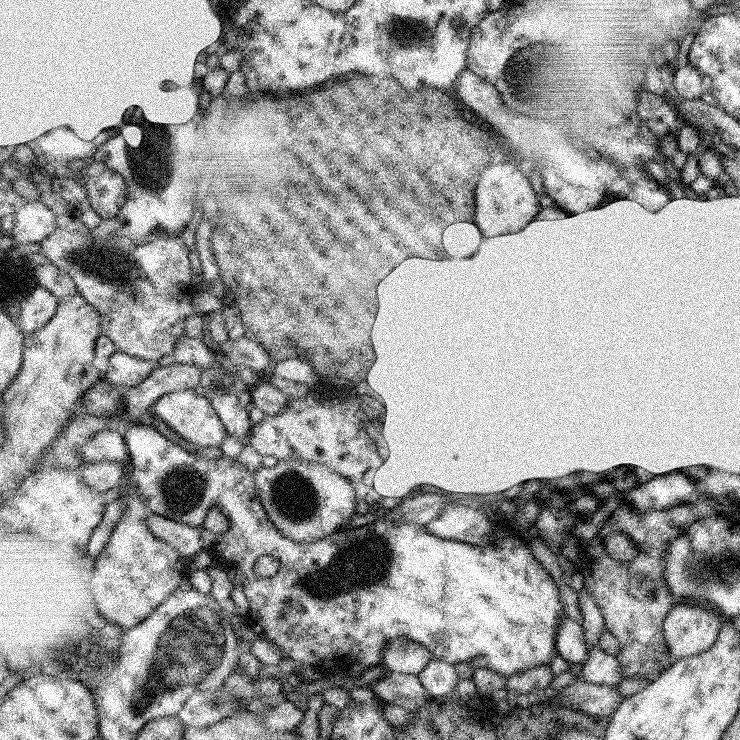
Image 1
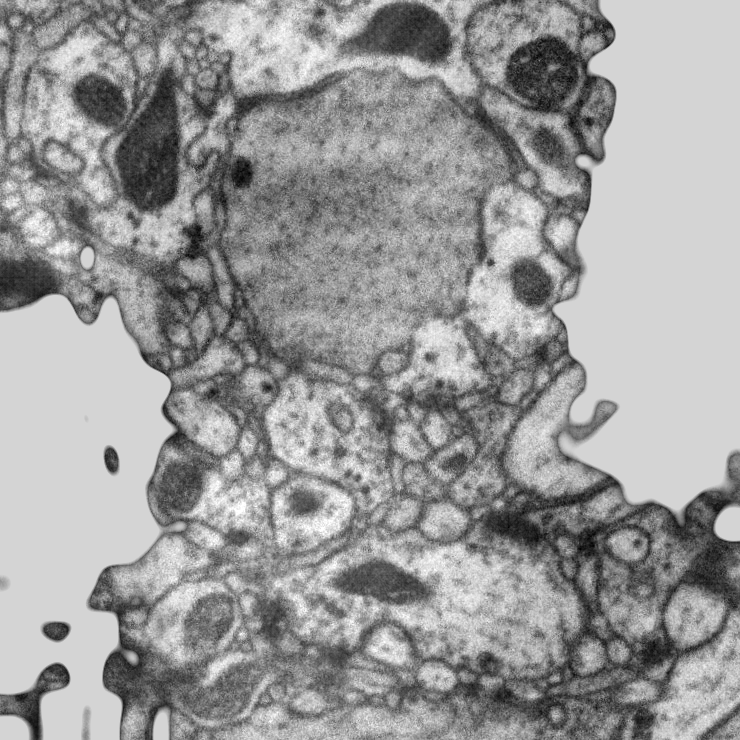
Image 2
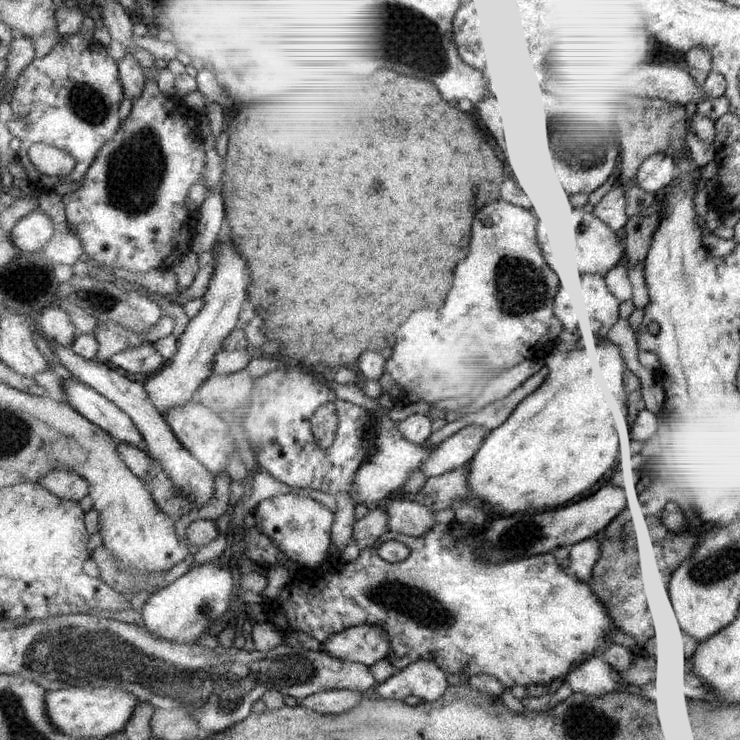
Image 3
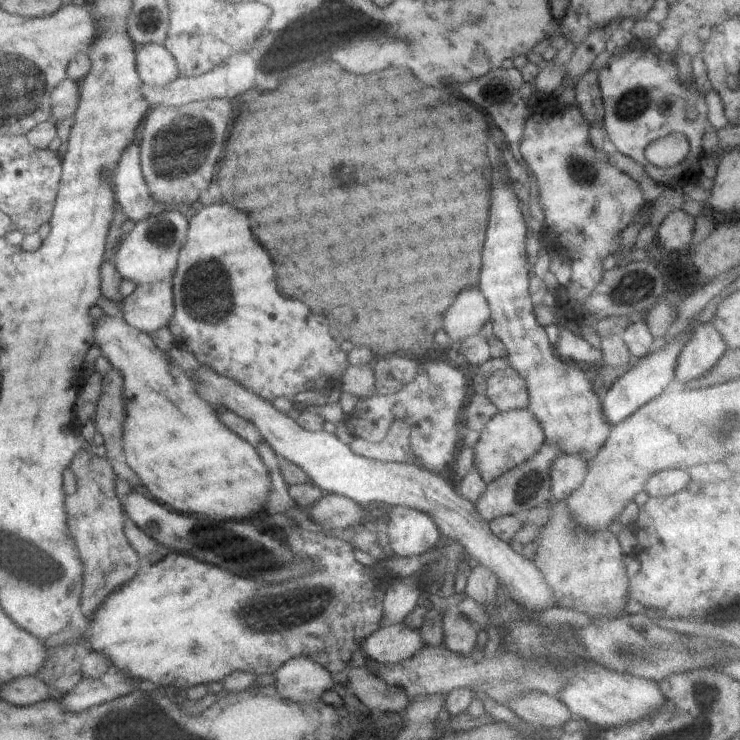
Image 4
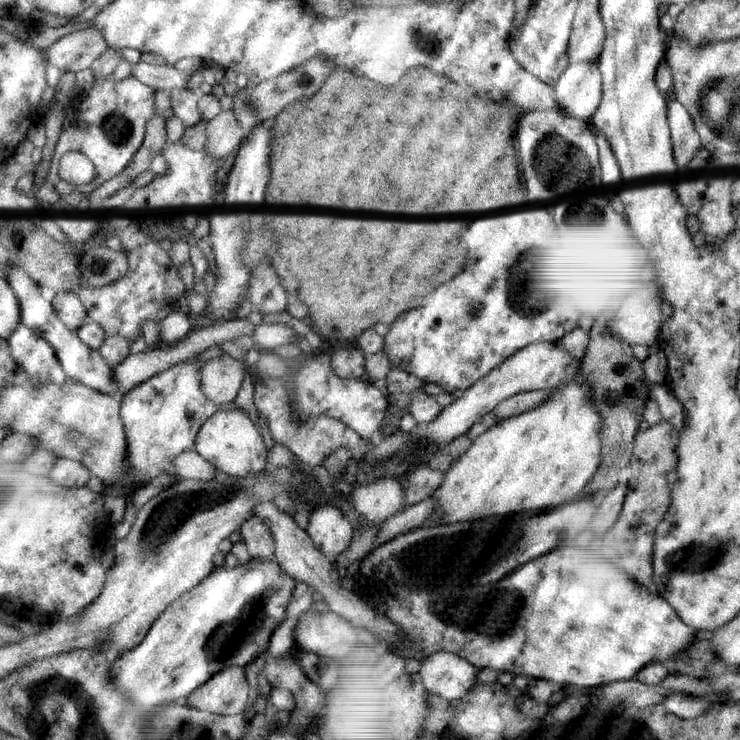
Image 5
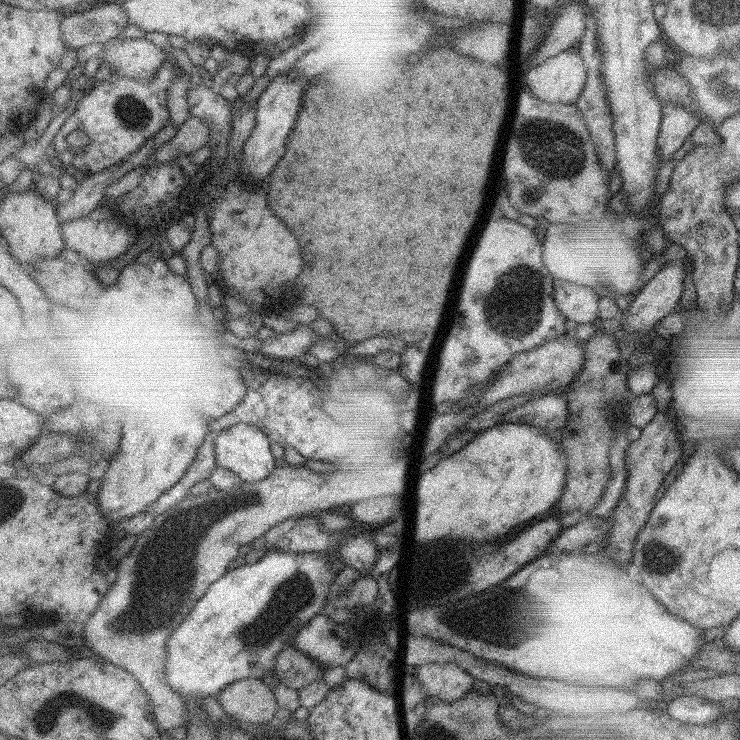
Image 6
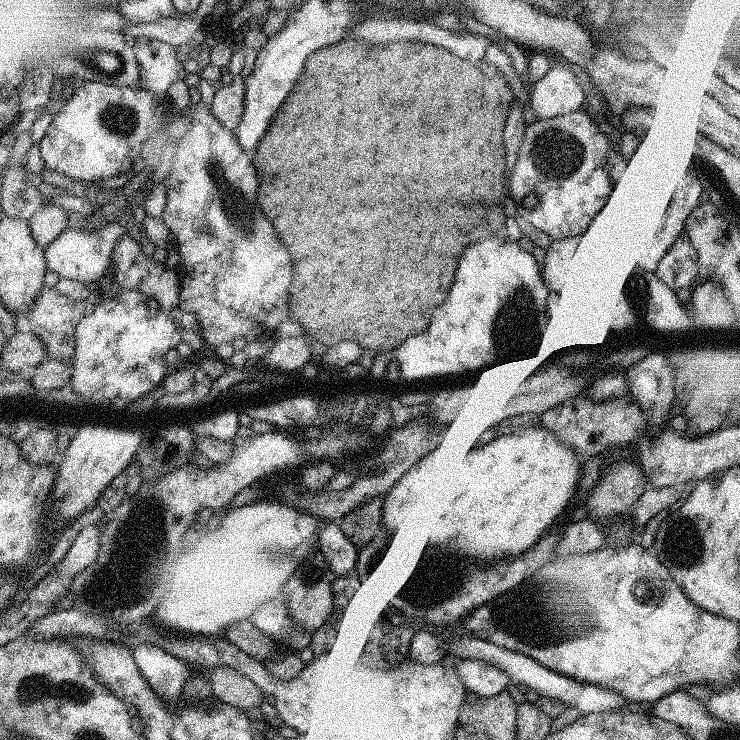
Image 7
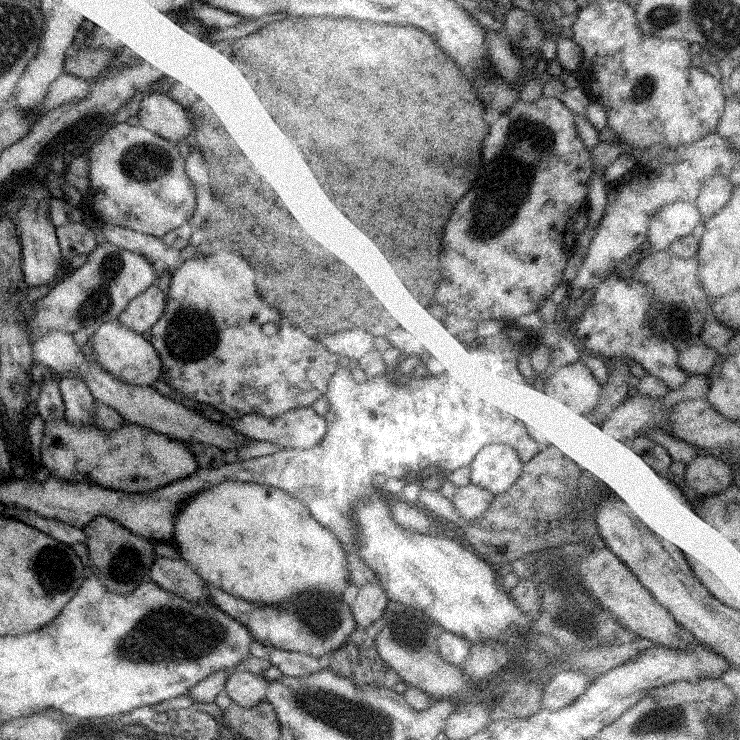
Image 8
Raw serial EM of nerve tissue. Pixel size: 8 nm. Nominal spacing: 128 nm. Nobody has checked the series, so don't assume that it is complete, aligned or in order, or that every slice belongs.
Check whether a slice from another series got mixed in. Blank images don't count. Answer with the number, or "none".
none

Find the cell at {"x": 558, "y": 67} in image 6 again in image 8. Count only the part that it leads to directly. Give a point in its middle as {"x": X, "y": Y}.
{"x": 157, "y": 114}

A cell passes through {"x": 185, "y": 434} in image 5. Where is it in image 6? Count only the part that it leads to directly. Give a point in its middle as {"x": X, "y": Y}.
{"x": 163, "y": 433}

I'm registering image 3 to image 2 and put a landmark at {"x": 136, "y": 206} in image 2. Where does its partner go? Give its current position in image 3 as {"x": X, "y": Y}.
{"x": 119, "y": 210}

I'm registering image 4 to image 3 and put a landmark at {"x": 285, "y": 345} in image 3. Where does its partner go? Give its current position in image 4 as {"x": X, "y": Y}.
{"x": 445, "y": 343}

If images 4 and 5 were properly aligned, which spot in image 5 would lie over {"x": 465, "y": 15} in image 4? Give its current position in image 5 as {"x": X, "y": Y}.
{"x": 275, "y": 26}

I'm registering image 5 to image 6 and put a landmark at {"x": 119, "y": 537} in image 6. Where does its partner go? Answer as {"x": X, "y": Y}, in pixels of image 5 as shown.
{"x": 110, "y": 529}

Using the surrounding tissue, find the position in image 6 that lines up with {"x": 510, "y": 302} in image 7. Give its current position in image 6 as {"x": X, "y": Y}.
{"x": 507, "y": 285}

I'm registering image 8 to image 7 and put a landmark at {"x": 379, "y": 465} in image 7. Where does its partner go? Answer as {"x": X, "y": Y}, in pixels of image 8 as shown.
{"x": 337, "y": 503}

